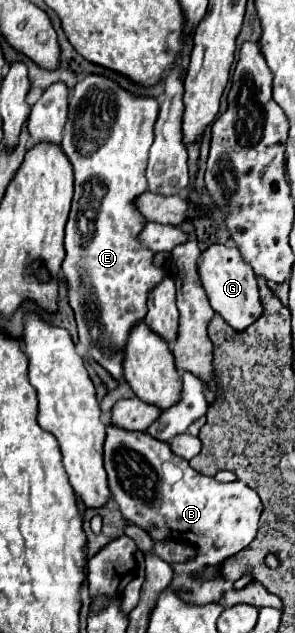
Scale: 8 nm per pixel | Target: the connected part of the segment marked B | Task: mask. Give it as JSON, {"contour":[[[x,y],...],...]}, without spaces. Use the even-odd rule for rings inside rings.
{"contour":[[[112,422],[106,430],[104,468],[108,474],[112,498],[118,502],[124,518],[148,530],[154,540],[168,538],[198,548],[198,558],[172,566],[176,572],[172,586],[176,586],[176,590],[180,590],[182,596],[190,602],[220,602],[230,582],[224,582],[224,578],[220,580],[220,572],[214,580],[208,582],[196,582],[192,580],[192,574],[208,564],[220,568],[228,556],[240,552],[256,538],[258,520],[262,514],[262,502],[256,490],[252,490],[240,480],[220,484],[210,476],[198,474],[190,468],[188,460],[176,456],[170,450],[168,442],[150,438],[148,432],[128,434],[128,430],[120,430],[118,426],[112,426]],[[166,460],[174,462],[184,472],[184,476],[176,484],[166,484],[162,478],[162,464]]]}

